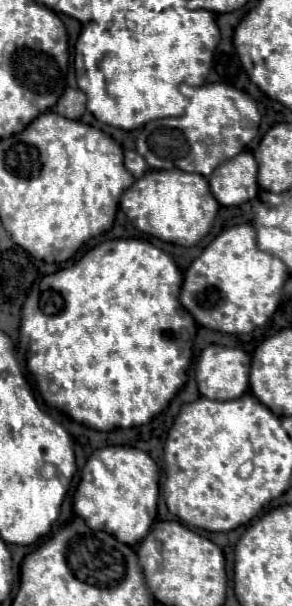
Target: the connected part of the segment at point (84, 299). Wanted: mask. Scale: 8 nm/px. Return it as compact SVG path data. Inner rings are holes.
M112 239L96 245L80 261L76 261L71 266L60 269L52 275L46 275L36 287L32 287L30 295L22 305L22 325L20 325L17 349L18 355L26 358L24 366L34 375L36 387L42 399L46 401L46 405L54 409L62 409L74 421L96 431L112 431L118 427L122 429L140 427L146 425L162 409L166 409L170 399L184 387L187 381L186 371L192 359L192 341L196 335L194 317L180 305L180 301L176 301L176 293L180 293L180 285L182 285L182 273L176 267L174 259L166 255L162 249L142 239Z

